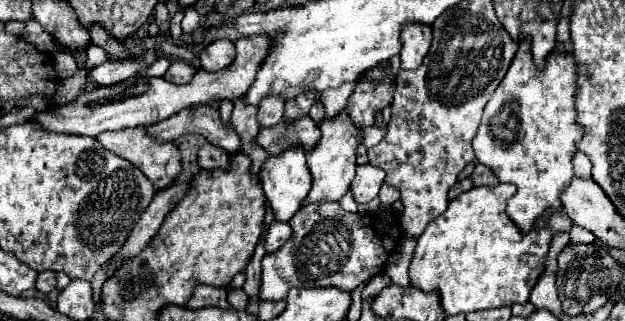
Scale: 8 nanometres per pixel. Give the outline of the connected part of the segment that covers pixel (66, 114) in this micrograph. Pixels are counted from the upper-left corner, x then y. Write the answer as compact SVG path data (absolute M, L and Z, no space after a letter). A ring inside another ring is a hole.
M266 33L257 37L241 37L235 43L235 61L221 71L209 73L199 69L191 83L187 85L175 85L163 77L131 77L131 81L121 81L117 85L93 89L81 93L73 103L51 107L43 113L37 113L35 119L41 123L43 129L55 131L55 133L73 133L73 135L89 135L97 137L103 131L115 131L123 127L143 127L143 125L153 125L159 123L173 113L187 109L187 107L197 107L197 105L213 105L215 101L241 97L253 83L257 67L263 63L265 55L269 53L269 36Z

